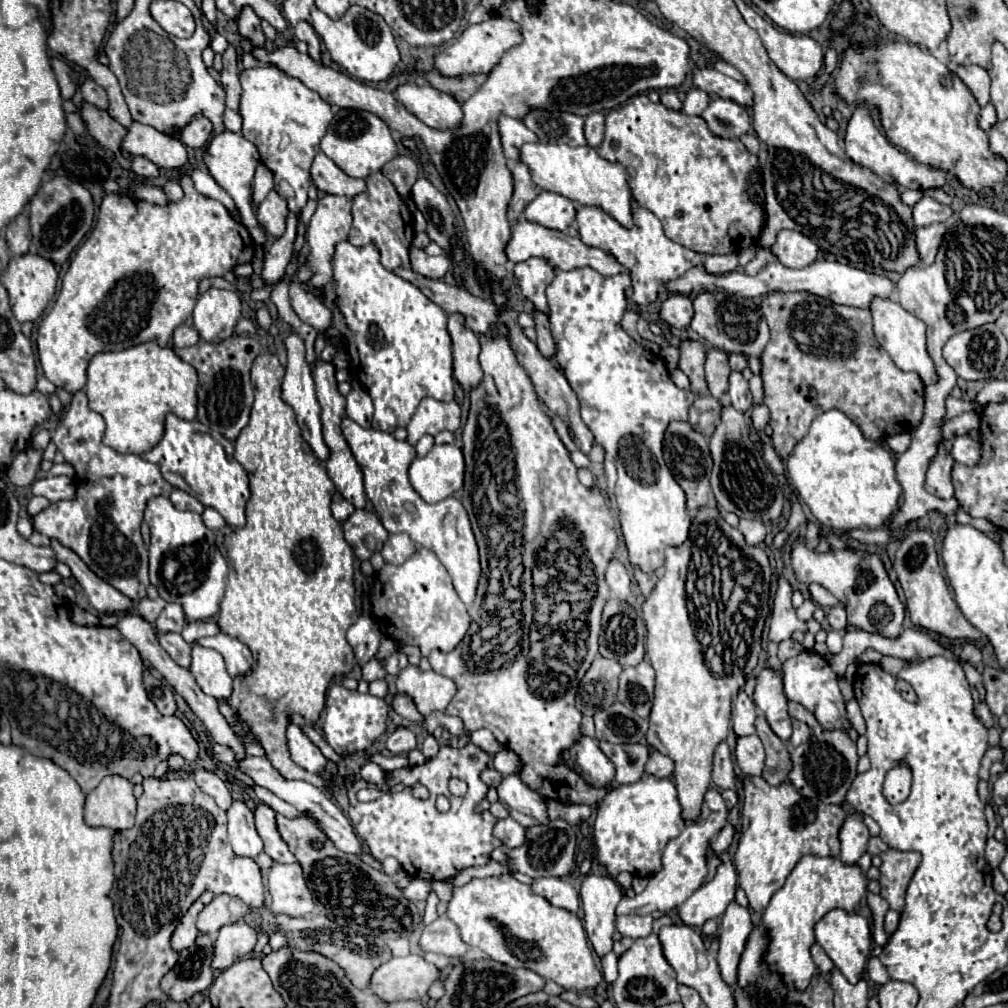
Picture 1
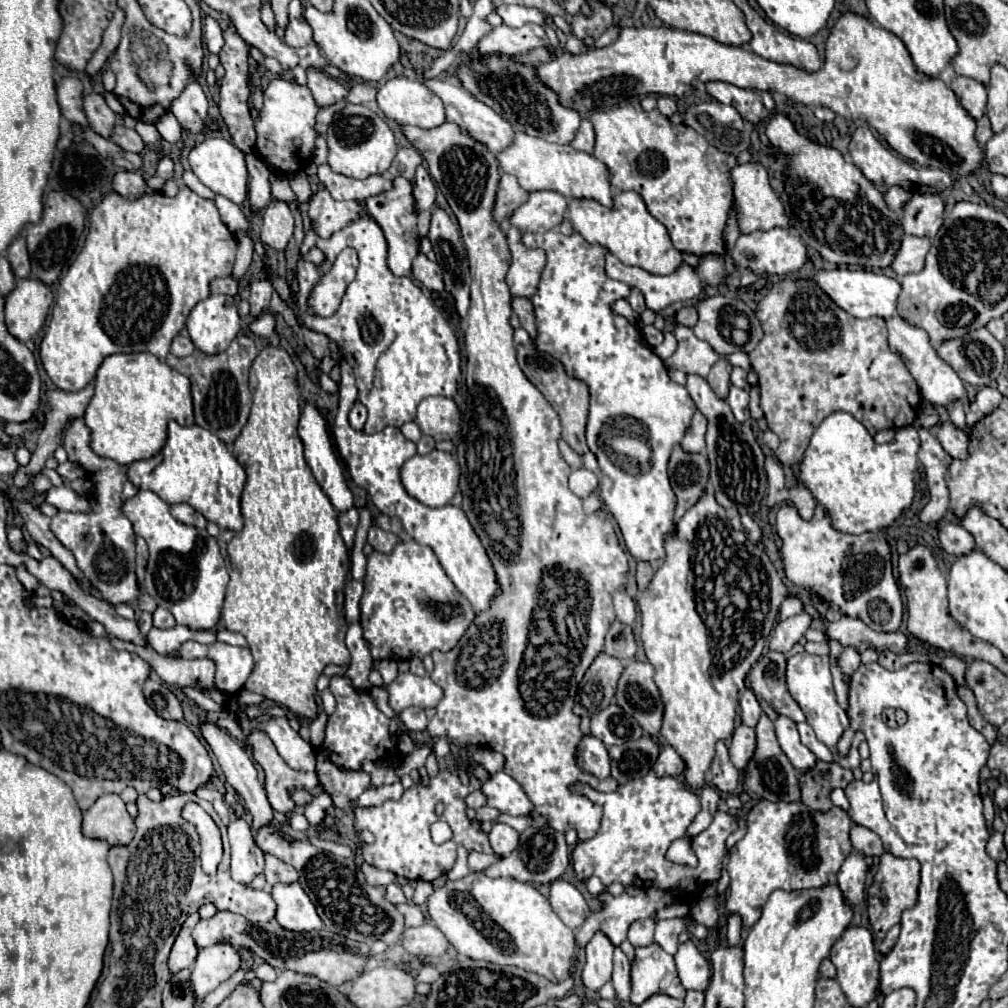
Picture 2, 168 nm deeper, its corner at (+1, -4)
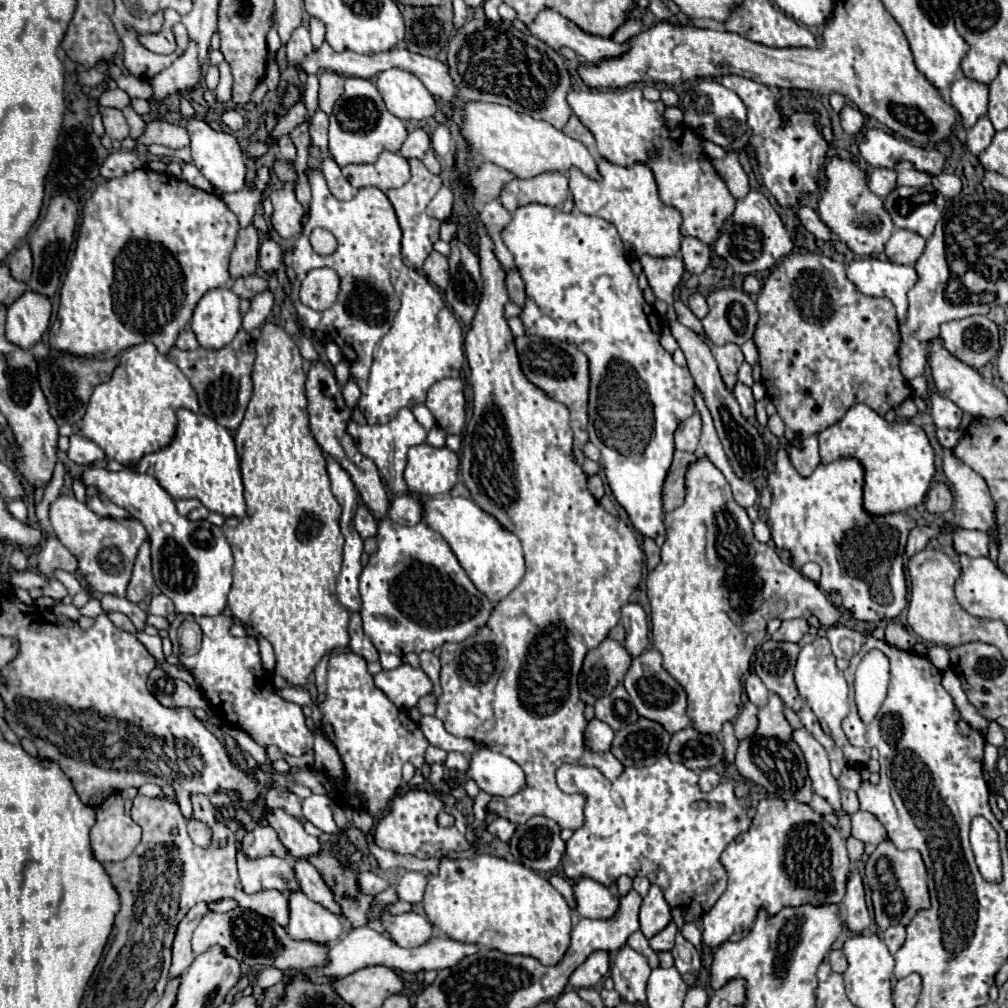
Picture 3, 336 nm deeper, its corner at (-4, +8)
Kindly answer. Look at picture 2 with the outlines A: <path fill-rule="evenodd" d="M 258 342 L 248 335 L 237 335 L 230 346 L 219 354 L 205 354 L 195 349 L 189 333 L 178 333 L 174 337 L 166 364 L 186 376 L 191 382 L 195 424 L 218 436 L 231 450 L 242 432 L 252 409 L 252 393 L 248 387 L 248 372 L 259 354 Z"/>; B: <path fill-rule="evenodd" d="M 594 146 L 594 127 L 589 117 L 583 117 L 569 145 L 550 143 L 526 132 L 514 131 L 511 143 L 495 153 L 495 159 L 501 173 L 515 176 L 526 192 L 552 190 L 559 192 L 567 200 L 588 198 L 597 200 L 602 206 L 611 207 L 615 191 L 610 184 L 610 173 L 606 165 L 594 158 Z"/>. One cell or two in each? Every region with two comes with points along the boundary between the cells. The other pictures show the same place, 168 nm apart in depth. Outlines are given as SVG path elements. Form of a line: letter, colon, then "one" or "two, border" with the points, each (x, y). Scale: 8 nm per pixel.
A: two, border (194, 348), (189, 355), (177, 356), (170, 353)
B: two, border (568, 145), (580, 151), (592, 155)

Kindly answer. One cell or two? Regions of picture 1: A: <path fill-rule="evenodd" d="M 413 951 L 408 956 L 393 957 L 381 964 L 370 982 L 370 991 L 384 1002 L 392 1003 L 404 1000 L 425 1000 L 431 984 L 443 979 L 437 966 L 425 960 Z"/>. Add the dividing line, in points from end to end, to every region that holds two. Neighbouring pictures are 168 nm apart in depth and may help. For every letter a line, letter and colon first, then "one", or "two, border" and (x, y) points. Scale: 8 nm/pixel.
A: one

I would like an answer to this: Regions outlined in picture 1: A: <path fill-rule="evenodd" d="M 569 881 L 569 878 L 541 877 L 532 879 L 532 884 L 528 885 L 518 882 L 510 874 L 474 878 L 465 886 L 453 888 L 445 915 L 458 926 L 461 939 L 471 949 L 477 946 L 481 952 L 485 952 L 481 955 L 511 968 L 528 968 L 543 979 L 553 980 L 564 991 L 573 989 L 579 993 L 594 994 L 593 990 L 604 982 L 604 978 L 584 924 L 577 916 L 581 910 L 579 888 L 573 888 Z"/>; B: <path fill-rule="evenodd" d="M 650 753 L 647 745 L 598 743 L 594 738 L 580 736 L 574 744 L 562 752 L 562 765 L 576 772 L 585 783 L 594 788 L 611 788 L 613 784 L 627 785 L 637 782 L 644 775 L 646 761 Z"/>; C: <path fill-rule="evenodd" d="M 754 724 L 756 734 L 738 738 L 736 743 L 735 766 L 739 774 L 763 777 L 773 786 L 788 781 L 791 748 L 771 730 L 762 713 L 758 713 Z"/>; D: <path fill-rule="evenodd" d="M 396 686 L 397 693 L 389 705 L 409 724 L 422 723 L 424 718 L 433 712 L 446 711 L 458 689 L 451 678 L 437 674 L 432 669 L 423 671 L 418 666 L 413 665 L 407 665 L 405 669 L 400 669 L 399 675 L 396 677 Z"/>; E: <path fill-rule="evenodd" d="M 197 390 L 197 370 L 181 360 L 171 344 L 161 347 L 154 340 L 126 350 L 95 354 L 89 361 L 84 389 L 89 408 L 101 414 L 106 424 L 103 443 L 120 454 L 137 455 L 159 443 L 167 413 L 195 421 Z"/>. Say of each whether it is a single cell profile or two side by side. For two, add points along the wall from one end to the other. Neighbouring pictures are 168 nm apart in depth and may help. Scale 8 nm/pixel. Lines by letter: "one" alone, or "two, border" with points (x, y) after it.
A: two, border (530, 885), (530, 889), (534, 893), (542, 895), (550, 903), (576, 913)
B: two, border (598, 743), (597, 745), (602, 753), (615, 768), (614, 783)
C: two, border (756, 733), (765, 753), (762, 776)
D: two, border (397, 693), (406, 693), (412, 699), (416, 709), (424, 717)
E: one

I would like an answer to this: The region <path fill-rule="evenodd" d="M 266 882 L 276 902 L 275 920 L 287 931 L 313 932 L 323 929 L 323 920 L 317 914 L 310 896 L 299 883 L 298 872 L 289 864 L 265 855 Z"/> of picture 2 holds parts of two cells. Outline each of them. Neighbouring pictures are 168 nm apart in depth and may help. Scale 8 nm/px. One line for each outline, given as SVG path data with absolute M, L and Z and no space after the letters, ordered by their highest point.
M265 855L265 870L266 882L268 887L274 887L275 884L293 884L299 883L298 872L289 864L275 859L274 856Z
M279 883L269 890L277 905L275 920L282 928L292 932L313 932L323 929L323 920L318 916L317 908L300 883Z

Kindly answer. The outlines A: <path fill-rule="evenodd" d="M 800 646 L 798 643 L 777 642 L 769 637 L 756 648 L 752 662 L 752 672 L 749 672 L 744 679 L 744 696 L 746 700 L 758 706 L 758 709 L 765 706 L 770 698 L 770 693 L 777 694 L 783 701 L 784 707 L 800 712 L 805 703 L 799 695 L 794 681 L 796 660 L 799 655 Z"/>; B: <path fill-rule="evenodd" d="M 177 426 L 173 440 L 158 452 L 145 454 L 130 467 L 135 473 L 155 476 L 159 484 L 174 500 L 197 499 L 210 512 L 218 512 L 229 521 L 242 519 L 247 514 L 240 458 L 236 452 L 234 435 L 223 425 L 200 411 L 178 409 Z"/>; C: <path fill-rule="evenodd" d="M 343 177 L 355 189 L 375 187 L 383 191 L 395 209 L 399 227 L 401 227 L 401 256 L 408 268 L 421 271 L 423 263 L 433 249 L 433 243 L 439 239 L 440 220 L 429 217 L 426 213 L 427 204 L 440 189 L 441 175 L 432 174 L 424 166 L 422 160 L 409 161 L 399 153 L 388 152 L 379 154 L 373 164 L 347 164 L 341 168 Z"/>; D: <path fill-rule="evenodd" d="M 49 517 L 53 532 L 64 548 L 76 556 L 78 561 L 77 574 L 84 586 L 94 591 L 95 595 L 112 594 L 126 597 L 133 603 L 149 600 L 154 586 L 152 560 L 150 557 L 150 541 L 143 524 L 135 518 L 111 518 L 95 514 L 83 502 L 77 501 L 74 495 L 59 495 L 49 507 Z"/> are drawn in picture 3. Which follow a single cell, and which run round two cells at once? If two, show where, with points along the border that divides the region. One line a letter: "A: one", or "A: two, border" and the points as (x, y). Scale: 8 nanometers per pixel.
A: two, border (752, 670), (762, 682), (769, 693)
B: one
C: two, border (408, 161), (409, 178), (399, 187), (393, 187), (384, 192)
D: two, border (147, 539), (139, 546), (134, 557), (131, 576), (126, 588), (126, 596)

